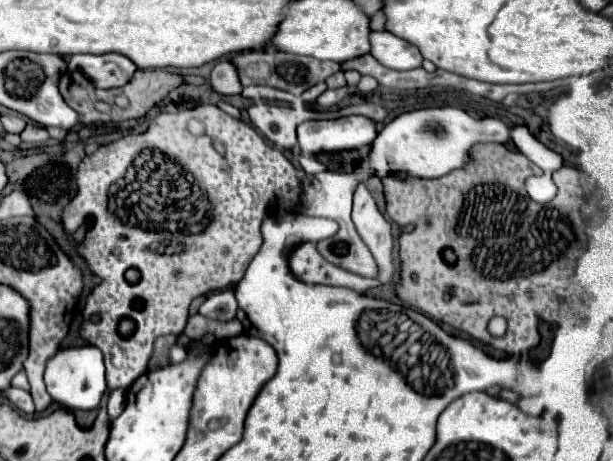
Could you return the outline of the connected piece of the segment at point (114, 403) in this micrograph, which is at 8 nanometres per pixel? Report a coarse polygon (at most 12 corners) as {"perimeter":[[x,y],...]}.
{"perimeter":[[122,389],[112,390],[107,402],[110,422],[126,406],[126,394]]}

